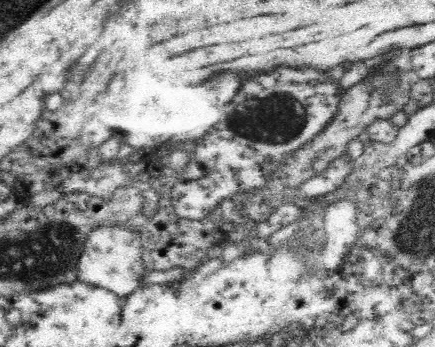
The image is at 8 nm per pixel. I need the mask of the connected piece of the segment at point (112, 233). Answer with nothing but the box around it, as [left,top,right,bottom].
[76,226,154,299]

